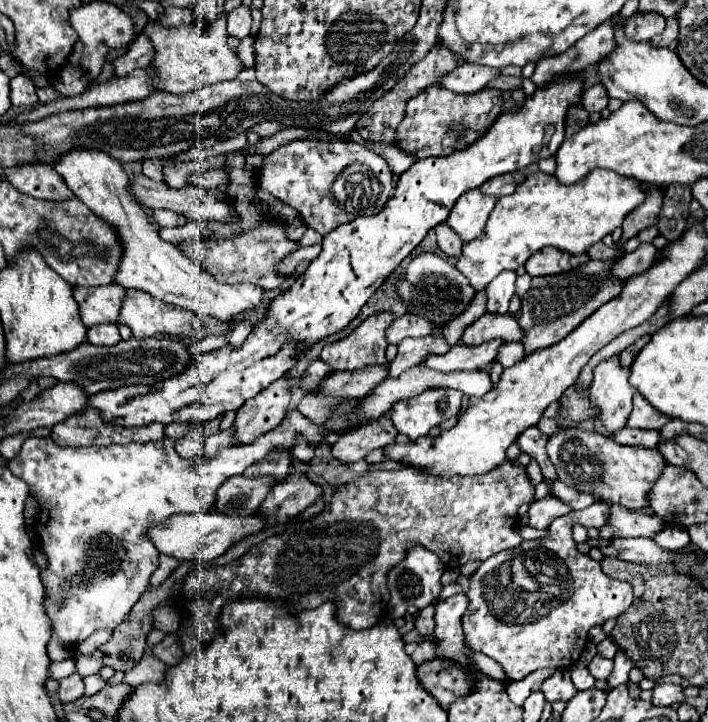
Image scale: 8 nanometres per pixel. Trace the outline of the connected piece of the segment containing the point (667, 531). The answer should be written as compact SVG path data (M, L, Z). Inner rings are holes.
M666 526L660 534L654 536L654 542L658 542L658 546L664 546L666 550L680 550L690 542L690 538L684 526Z

